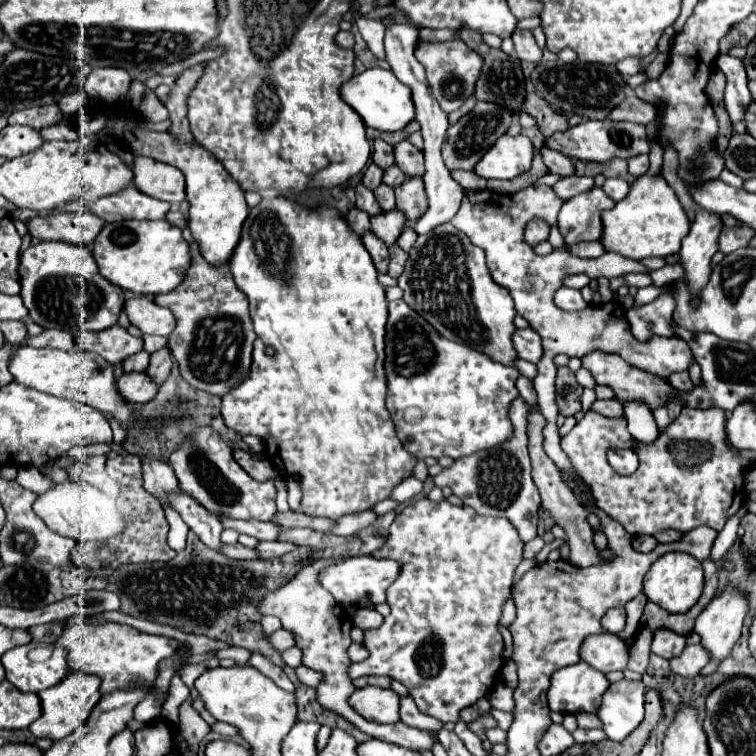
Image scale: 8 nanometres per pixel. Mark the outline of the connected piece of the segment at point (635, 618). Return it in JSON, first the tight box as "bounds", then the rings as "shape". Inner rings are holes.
{"bounds":[620,593,648,639],"shape":[[[640,593],[638,597],[634,597],[634,599],[626,605],[626,613],[628,613],[628,629],[620,635],[622,639],[634,635],[634,631],[636,631],[636,627],[638,627],[638,621],[640,621],[640,617],[642,617],[642,611],[644,611],[644,605],[646,605],[646,603],[648,603],[648,597],[646,597],[644,593]]]}

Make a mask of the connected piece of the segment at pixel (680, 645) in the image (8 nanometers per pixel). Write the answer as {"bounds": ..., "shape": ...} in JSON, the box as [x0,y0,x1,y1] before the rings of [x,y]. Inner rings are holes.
{"bounds":[652,629,686,659],"shape":[[[656,629],[652,635],[654,635],[652,637],[652,653],[660,655],[664,659],[680,655],[682,649],[686,647],[686,637],[678,635],[670,629]]]}

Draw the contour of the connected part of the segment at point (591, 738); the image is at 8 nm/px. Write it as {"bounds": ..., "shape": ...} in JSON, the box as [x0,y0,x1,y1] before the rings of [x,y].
{"bounds":[572,729,606,745],"shape":[[[576,729],[572,733],[572,737],[576,739],[576,743],[584,745],[584,743],[598,743],[606,739],[606,733],[602,729]]]}

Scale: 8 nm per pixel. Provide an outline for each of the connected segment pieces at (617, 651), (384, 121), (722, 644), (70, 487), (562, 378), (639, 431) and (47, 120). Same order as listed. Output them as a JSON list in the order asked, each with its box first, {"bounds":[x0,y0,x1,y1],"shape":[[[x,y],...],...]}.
[{"bounds":[580,633,628,673],"shape":[[[598,633],[590,635],[580,645],[580,659],[594,669],[608,673],[608,671],[624,671],[628,665],[628,653],[618,635]]]},{"bounds":[340,69,414,131],"shape":[[[366,69],[364,73],[354,75],[340,89],[340,97],[362,117],[364,125],[378,131],[400,131],[414,119],[414,105],[410,99],[410,89],[384,69]]]},{"bounds":[694,587,748,663],"shape":[[[726,587],[718,597],[704,607],[694,623],[694,633],[700,635],[700,645],[710,653],[710,661],[722,663],[740,637],[742,621],[748,611],[740,589]]]},{"bounds":[34,483,124,541],"shape":[[[58,483],[54,489],[38,495],[34,511],[40,519],[44,519],[48,529],[76,541],[108,541],[110,537],[116,537],[124,531],[124,517],[118,511],[116,503],[88,483]]]},{"bounds":[556,367,582,417],"shape":[[[560,367],[556,377],[556,405],[560,415],[572,417],[578,411],[582,411],[580,395],[582,395],[582,387],[578,385],[574,373],[568,367]]]},{"bounds":[624,405,658,443],"shape":[[[624,405],[624,415],[628,419],[630,435],[640,443],[654,443],[658,433],[652,411],[644,409],[644,405]]]},{"bounds":[8,103,62,129],"shape":[[[56,103],[52,105],[44,105],[44,107],[30,107],[30,109],[22,109],[22,111],[14,111],[8,117],[10,125],[28,125],[34,129],[42,129],[48,125],[54,125],[62,119],[62,111]]]}]

